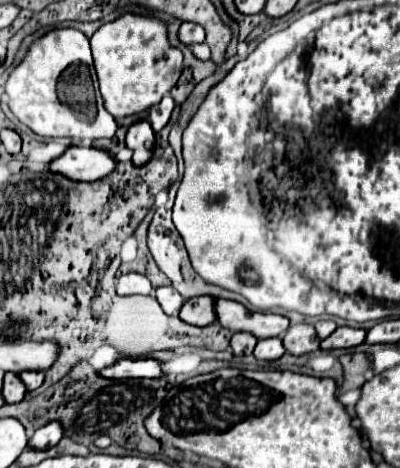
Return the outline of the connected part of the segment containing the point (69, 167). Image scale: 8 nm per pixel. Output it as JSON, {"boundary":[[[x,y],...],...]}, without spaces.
{"boundary":[[[70,147],[64,155],[52,161],[50,169],[74,181],[96,181],[116,169],[116,159],[108,149]]]}

